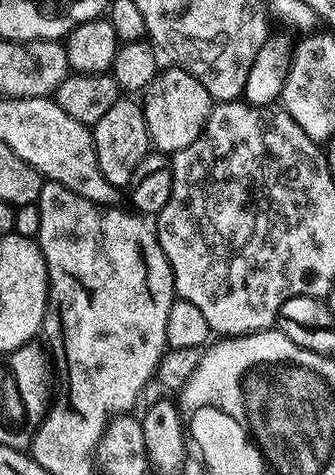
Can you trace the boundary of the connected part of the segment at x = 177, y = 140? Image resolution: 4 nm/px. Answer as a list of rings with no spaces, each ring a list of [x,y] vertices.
[[[171,67],[165,71],[157,72],[147,89],[143,90],[142,108],[146,127],[148,128],[148,140],[159,152],[165,155],[177,153],[179,149],[190,147],[194,139],[204,130],[208,122],[208,116],[214,104],[211,95],[190,75],[185,69]]]

